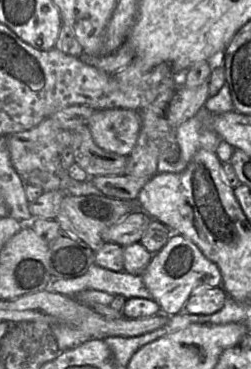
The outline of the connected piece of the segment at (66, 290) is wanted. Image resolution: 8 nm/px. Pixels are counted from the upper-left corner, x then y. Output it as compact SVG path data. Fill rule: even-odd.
M95 263L82 276L70 279L53 278L45 290L73 297L88 289L122 295L126 299L136 297L152 299L140 275L132 275L126 271L114 272Z

